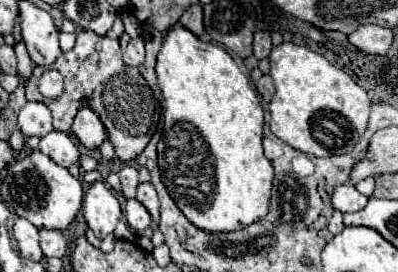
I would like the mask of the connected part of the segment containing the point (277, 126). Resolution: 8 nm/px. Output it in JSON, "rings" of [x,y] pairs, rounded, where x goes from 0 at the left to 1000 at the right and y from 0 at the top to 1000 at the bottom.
{"rings":[[[709,158],[678,195],[678,276],[693,320],[678,371],[678,474],[693,504],[779,577],[884,563],[899,504],[920,482],[930,364],[874,268],[774,173]]]}

